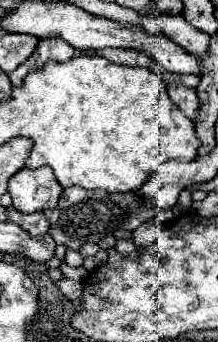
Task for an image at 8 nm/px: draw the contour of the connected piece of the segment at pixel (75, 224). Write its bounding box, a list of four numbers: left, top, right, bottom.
[43,187,157,249]

